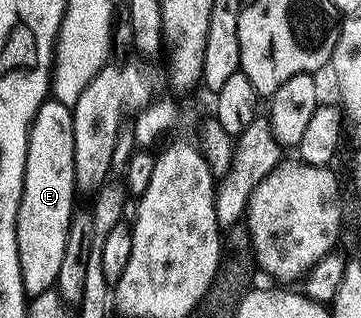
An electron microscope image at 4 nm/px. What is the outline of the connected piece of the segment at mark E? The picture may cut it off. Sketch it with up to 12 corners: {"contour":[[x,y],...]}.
{"contour":[[74,113],[30,123],[16,214],[27,297],[57,285],[74,205]]}

